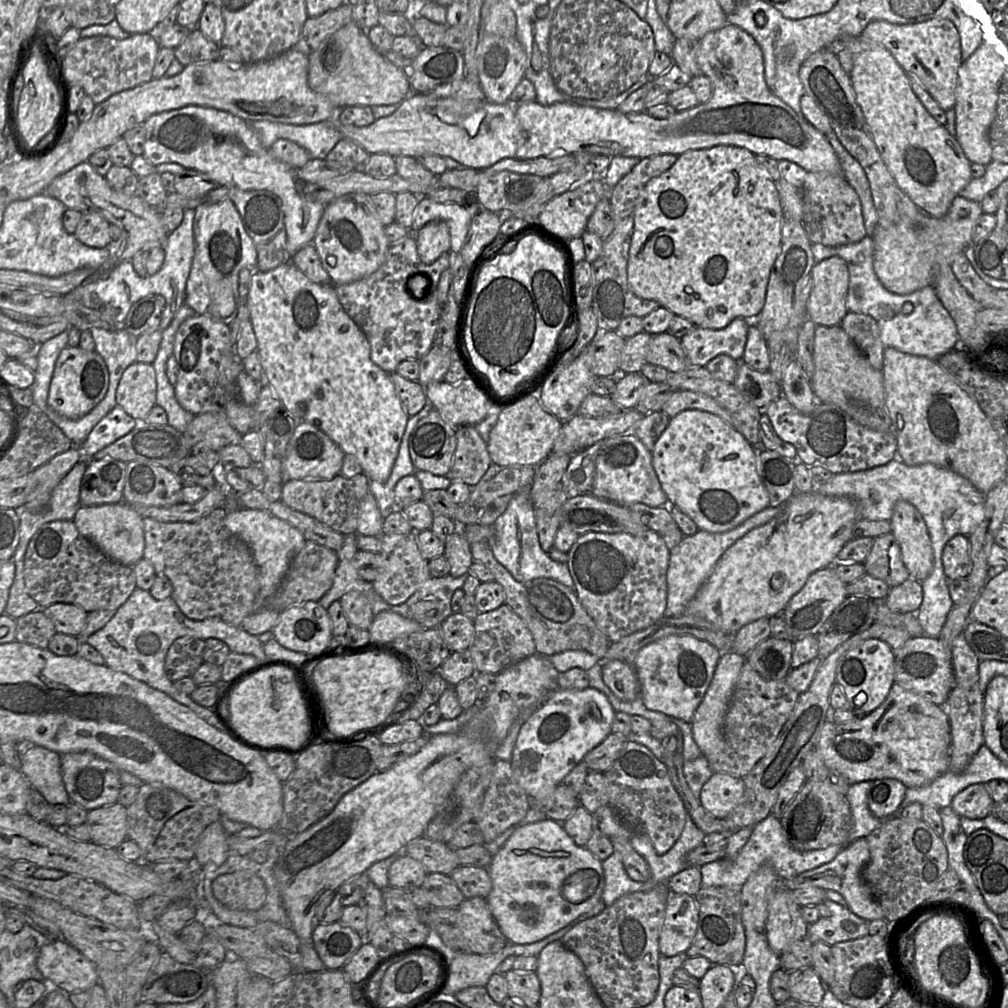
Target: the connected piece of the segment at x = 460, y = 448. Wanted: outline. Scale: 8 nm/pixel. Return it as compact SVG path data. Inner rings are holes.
M474 426L458 427L455 435L456 448L448 477L474 487L492 465L487 442Z

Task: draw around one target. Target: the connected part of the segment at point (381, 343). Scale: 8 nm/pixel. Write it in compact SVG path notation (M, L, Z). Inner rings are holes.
M409 234L399 242L392 243L387 251L386 260L371 275L351 283L334 285L336 296L355 324L364 333L370 346L370 358L374 364L386 373L395 373L397 366L404 360L420 360L433 346L438 320L438 282L443 271L450 268L450 255L443 253L436 261L425 264L419 258L414 234ZM422 274L428 279L428 292L420 299L413 298L407 291L408 279Z

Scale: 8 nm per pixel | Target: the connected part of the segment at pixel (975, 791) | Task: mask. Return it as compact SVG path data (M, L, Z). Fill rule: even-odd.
M973 784L953 798L951 807L960 817L982 819L992 814L994 804L986 784Z

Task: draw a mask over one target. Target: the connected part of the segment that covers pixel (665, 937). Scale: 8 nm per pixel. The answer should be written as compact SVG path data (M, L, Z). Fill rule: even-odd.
M671 894L659 934L661 955L673 957L685 953L695 938L698 919L699 907L693 896Z

